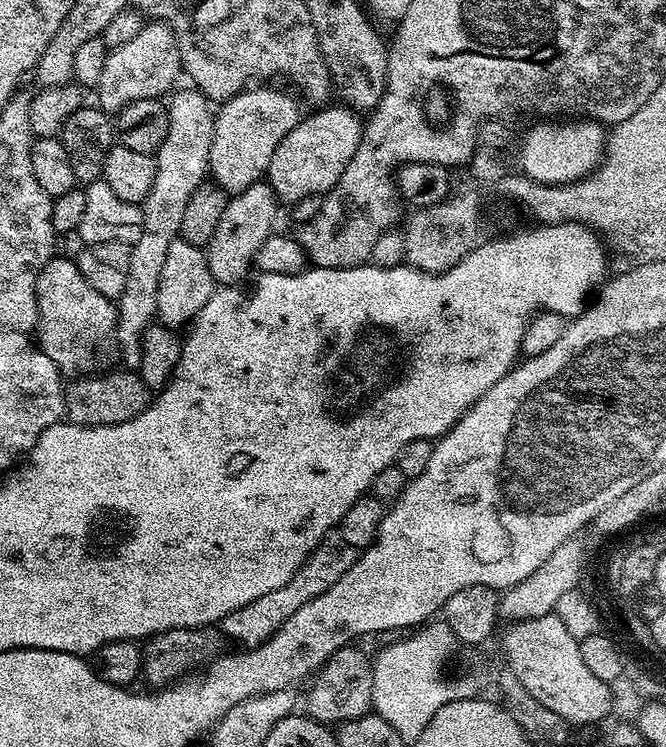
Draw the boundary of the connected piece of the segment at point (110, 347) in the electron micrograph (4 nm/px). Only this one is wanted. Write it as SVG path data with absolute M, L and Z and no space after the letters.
M53 258L36 279L36 332L38 347L54 362L61 377L103 374L121 359L116 337L116 309L78 270L75 259Z

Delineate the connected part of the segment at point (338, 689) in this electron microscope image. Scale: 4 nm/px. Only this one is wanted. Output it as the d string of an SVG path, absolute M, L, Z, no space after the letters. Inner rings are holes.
M349 646L334 653L311 681L311 684L313 684L312 689L308 692L306 712L307 715L322 725L339 726L345 720L367 716L373 711L373 657L371 655L367 656L362 649L356 647L360 646Z

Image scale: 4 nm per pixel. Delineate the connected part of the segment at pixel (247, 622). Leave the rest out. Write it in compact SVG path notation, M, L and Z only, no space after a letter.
M322 542L312 551L298 570L298 574L294 574L294 578L290 578L290 582L286 582L286 586L273 590L270 594L262 594L262 598L242 606L242 610L234 610L230 614L226 614L226 618L222 618L219 622L219 631L227 639L229 636L230 639L237 640L240 643L237 645L243 646L245 649L265 644L286 622L286 618L290 618L290 614L294 614L294 610L306 606L306 602L310 602L310 598L318 598L318 594L326 594L326 590L330 590L330 586L334 586L334 582L338 582L338 578L342 578L342 574L346 574L346 570L350 570L350 566L354 566L358 555L357 548L343 542L328 543Z

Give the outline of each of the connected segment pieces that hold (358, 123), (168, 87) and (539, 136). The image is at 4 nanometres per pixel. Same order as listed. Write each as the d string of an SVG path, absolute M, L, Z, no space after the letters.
M338 106L321 107L312 116L305 115L298 127L290 130L274 150L267 170L266 182L281 201L295 202L307 196L323 196L342 178L342 170L350 166L350 158L360 145L363 121L353 109Z
M151 21L145 23L141 33L133 40L123 43L122 46L113 49L102 68L102 75L96 87L98 94L97 105L109 114L117 114L121 109L142 99L159 99L163 93L169 93L175 85L174 82L182 74L180 47L177 44L173 30L163 21Z
M564 118L559 122L536 122L533 124L536 125L520 140L519 171L523 175L536 180L539 184L572 184L596 171L603 159L606 147L605 125L587 118Z

